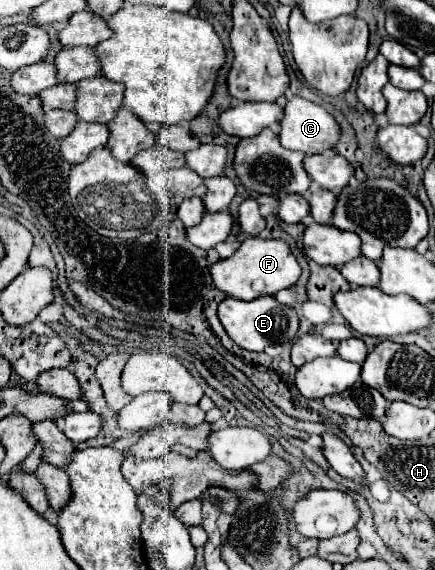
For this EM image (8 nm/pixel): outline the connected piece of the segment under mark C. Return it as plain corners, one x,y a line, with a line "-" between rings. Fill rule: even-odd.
293,96
287,102
285,116
281,120
281,132
279,132
283,148
301,150
305,154
325,154
327,150
335,148
335,144
339,142
339,136
341,136
341,128
337,120
323,106
299,96

